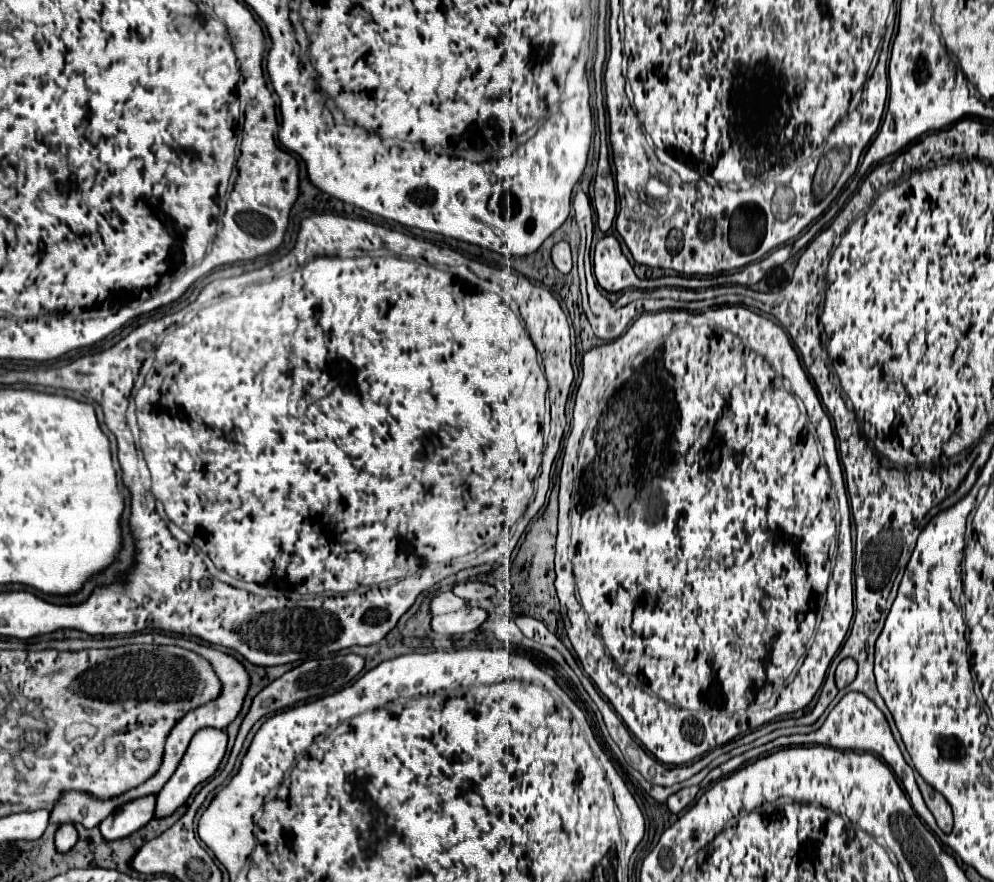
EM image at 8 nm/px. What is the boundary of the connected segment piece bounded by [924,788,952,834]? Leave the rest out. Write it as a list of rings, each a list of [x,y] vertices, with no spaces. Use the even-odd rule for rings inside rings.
[[[928,788],[928,796],[924,796],[930,812],[934,814],[938,826],[942,832],[950,834],[952,830],[952,810],[950,810],[950,804],[946,802],[946,798],[942,794],[938,794],[934,788]]]

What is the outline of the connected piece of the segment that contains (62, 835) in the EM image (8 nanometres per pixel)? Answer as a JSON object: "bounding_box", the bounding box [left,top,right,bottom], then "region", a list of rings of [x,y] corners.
{"bounding_box":[56,822,78,852],"region":[[[64,822],[58,826],[56,830],[56,848],[60,852],[68,852],[78,840],[78,832],[76,832],[76,826],[72,822]]]}

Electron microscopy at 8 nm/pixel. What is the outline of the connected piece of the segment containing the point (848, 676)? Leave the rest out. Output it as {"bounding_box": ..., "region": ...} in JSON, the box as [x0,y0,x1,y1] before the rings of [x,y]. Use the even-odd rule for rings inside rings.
{"bounding_box":[836,658,856,690],"region":[[[844,658],[836,668],[836,686],[838,690],[846,688],[856,678],[856,662],[852,658]]]}

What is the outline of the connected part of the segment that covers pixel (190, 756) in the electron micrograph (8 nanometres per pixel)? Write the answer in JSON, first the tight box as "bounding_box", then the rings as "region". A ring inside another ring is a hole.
{"bounding_box":[156,728,228,818],"region":[[[200,728],[194,738],[190,740],[190,746],[182,758],[182,762],[178,764],[176,772],[172,774],[172,778],[164,784],[164,788],[158,794],[158,802],[156,802],[156,814],[158,818],[172,814],[178,806],[182,806],[186,802],[186,798],[190,796],[190,792],[202,784],[204,780],[208,780],[216,768],[220,766],[224,754],[226,754],[226,744],[228,744],[228,732],[226,730],[218,730],[218,728]]]}

